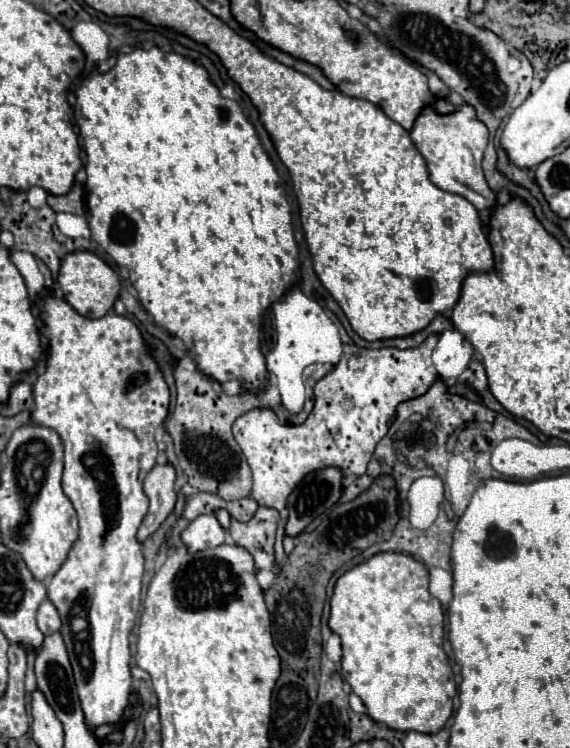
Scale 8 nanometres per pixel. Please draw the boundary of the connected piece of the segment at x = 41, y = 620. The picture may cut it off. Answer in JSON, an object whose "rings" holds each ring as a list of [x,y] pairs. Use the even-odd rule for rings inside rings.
{"rings":[[[45,600],[45,602],[39,606],[37,624],[39,624],[39,630],[41,630],[43,634],[53,634],[53,632],[61,630],[59,612],[55,610],[55,606],[53,606],[49,600]]]}

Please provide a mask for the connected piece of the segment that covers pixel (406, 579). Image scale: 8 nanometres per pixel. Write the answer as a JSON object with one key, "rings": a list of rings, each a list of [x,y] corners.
{"rings":[[[381,552],[341,574],[331,596],[329,628],[341,638],[341,674],[363,700],[367,714],[389,728],[439,732],[453,712],[457,684],[443,650],[443,610],[429,594],[429,572],[413,556]]]}

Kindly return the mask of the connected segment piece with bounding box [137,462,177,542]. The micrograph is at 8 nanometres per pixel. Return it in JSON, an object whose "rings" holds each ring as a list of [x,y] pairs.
{"rings":[[[169,462],[155,464],[149,470],[149,474],[145,476],[143,490],[149,498],[149,510],[137,530],[139,542],[145,542],[167,520],[167,516],[175,510],[175,504],[177,504],[175,482],[177,482],[175,468]]]}

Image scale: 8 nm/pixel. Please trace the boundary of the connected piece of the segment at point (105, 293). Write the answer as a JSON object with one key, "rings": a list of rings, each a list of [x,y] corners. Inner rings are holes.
{"rings":[[[71,252],[61,262],[59,270],[59,288],[63,292],[63,298],[85,318],[101,318],[107,312],[111,312],[115,298],[119,296],[121,284],[119,276],[113,268],[109,268],[97,254],[93,252]]]}

